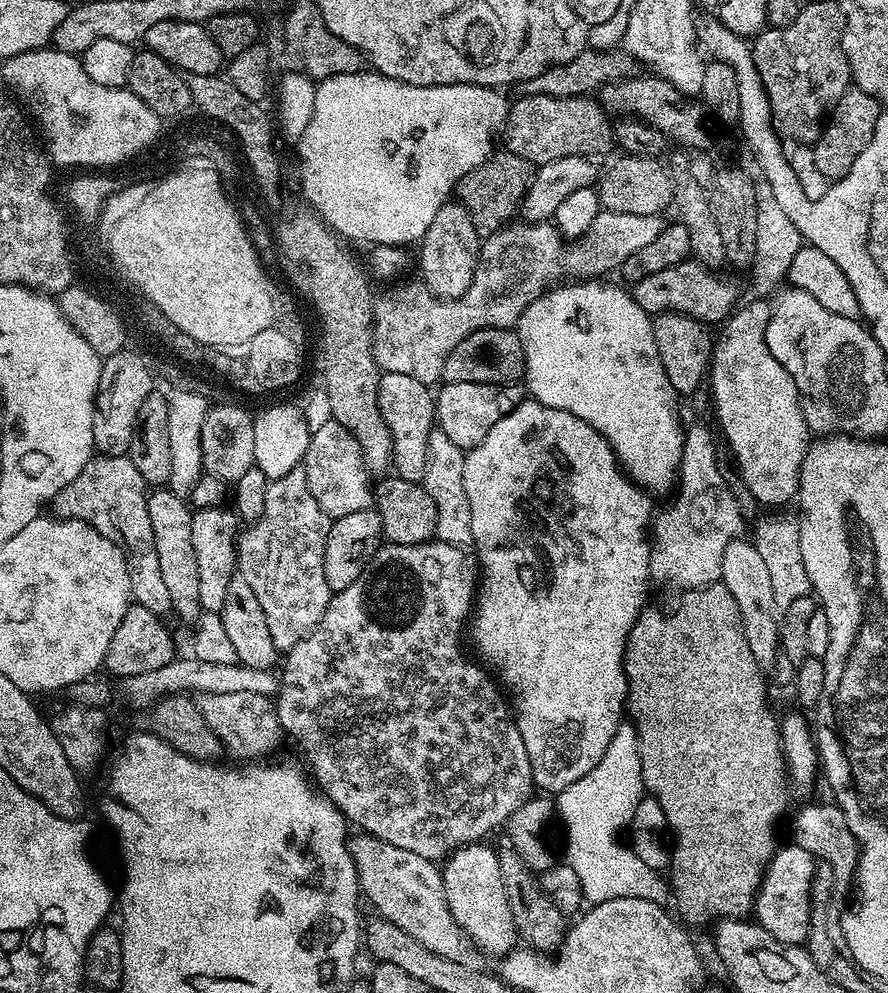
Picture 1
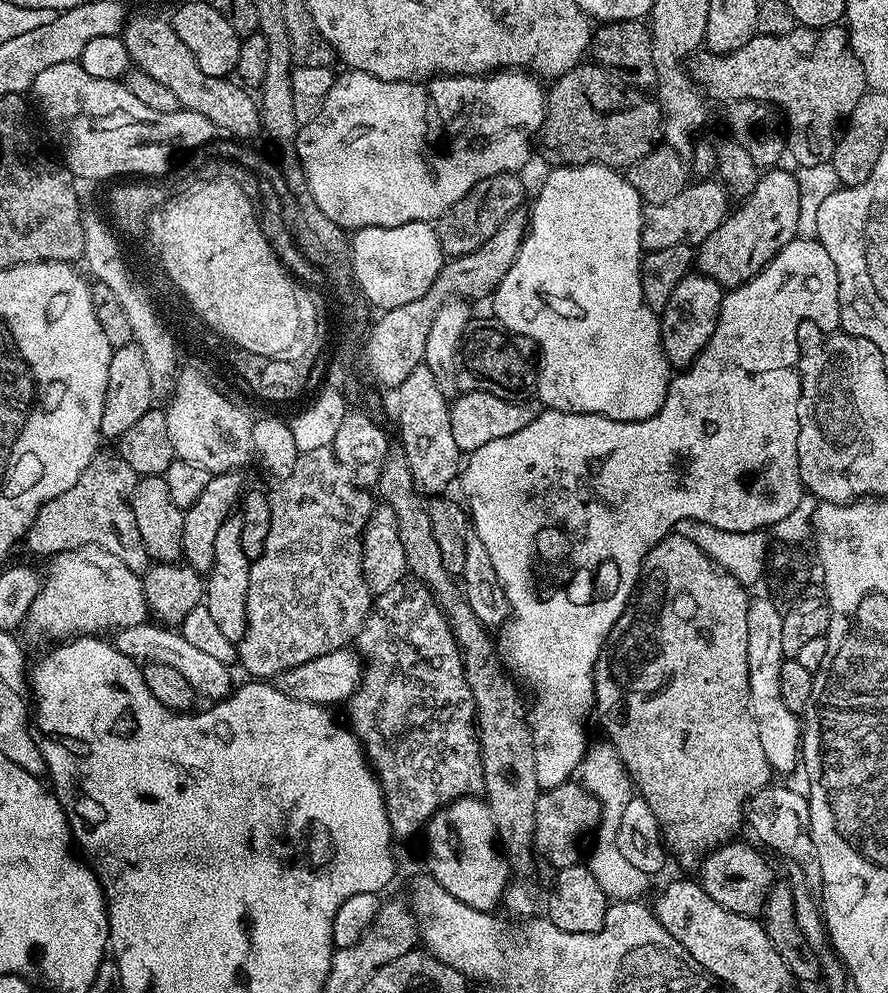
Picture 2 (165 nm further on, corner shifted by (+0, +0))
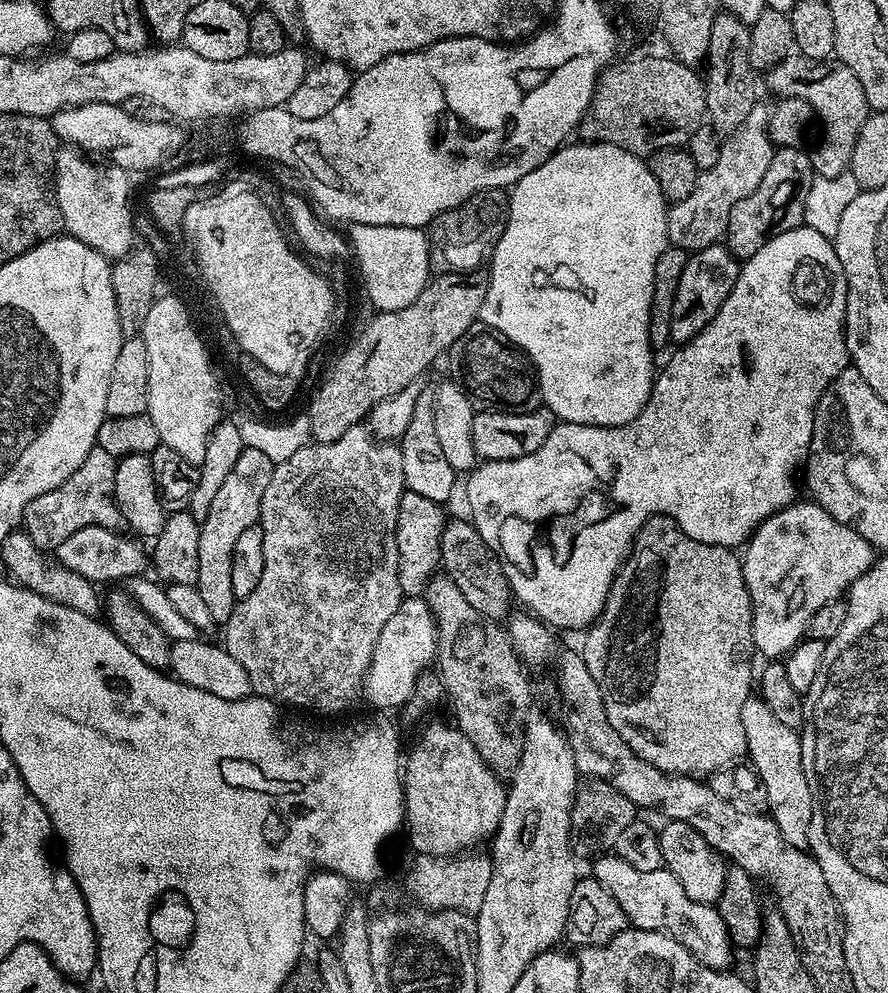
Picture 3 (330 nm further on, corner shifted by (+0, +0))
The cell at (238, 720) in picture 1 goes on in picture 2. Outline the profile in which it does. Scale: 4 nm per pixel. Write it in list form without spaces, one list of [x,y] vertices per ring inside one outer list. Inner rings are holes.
[[[145,622],[138,626],[126,626],[115,633],[114,643],[118,651],[126,654],[126,658],[137,662],[147,662],[149,664],[162,664],[164,666],[174,666],[178,674],[182,674],[196,691],[197,697],[205,701],[215,702],[224,700],[232,695],[234,683],[229,665],[217,662],[213,656],[209,656],[202,650],[197,650],[192,643],[186,642],[186,638],[172,626],[161,626],[156,622]]]

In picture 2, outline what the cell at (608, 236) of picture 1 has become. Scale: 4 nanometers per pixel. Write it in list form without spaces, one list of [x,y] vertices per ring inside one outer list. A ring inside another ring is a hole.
[[[700,178],[689,183],[670,202],[650,204],[644,208],[644,229],[642,245],[647,251],[662,250],[662,246],[678,246],[691,244],[698,246],[724,221],[729,211],[730,193],[723,183],[716,178]]]

